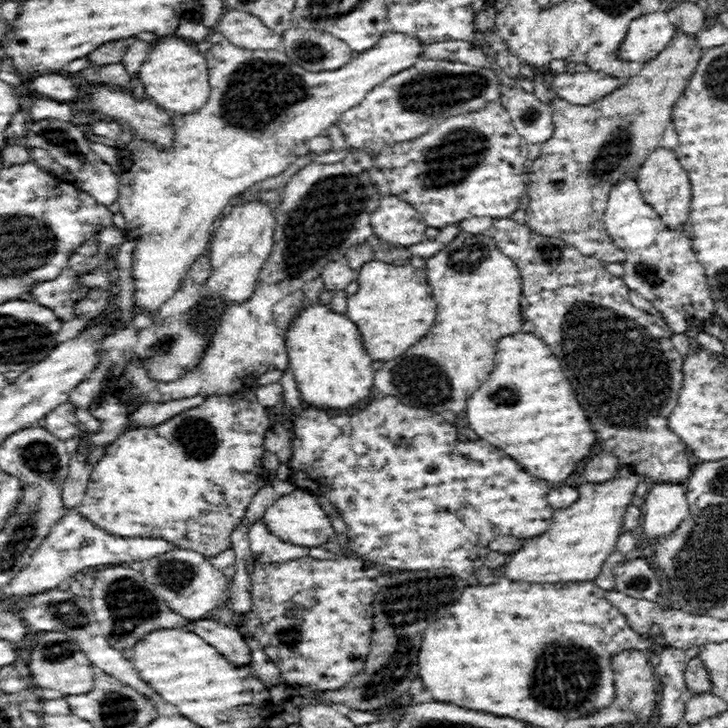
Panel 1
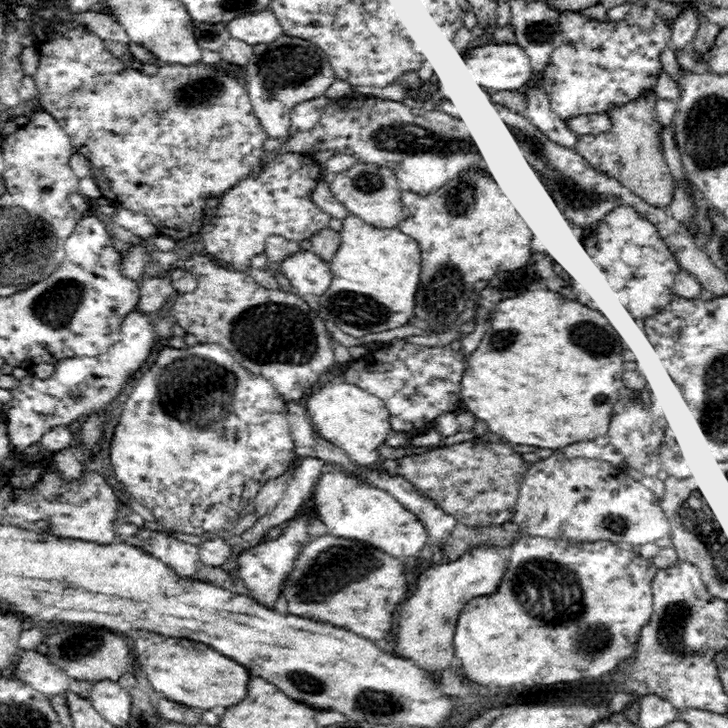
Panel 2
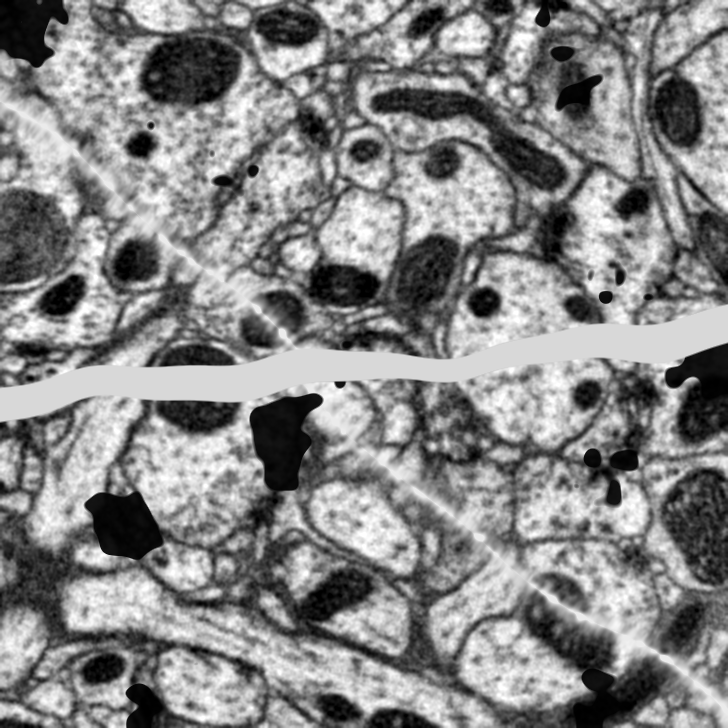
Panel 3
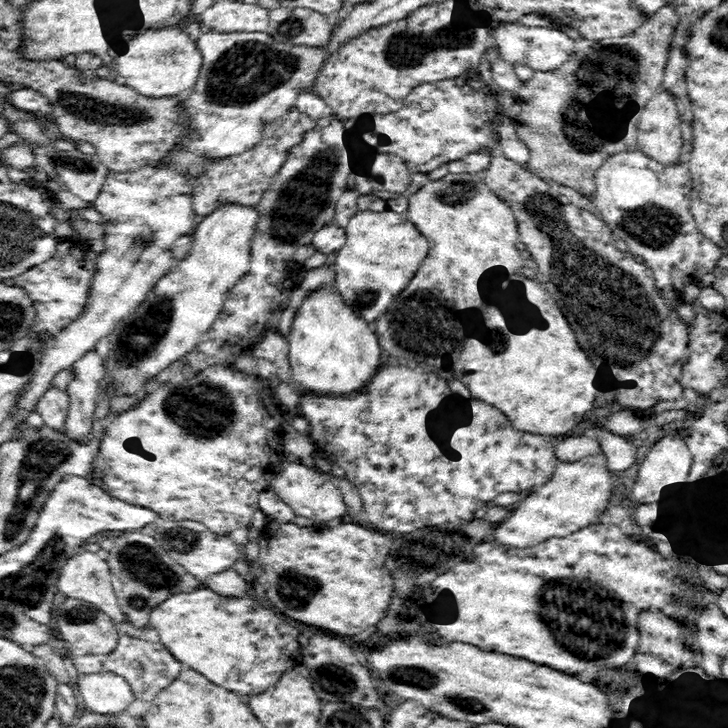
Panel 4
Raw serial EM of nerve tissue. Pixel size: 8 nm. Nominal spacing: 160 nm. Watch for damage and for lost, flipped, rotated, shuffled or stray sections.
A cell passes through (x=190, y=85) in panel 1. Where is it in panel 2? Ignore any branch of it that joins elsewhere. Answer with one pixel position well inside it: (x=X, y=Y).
(x=137, y=0)

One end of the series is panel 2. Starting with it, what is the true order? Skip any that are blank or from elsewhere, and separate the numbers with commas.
2, 3, 4, 1

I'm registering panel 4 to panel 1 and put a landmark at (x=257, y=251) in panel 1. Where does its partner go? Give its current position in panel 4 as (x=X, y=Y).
(x=248, y=221)

